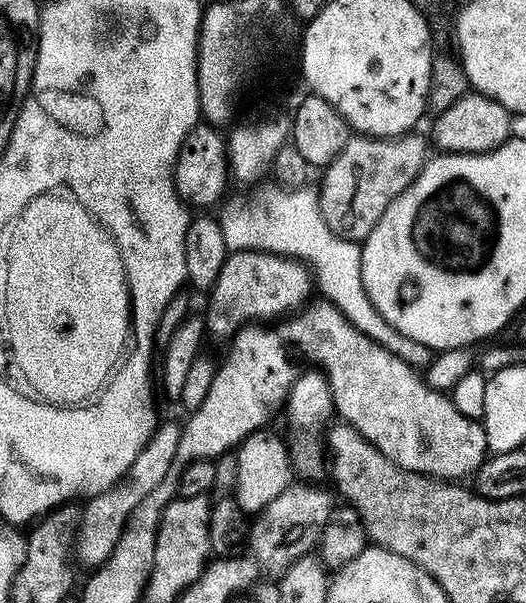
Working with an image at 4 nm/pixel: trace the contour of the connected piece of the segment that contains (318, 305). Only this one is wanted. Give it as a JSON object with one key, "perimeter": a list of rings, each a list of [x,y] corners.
{"perimeter":[[[316,300],[273,326],[247,324],[234,333],[228,344],[230,349],[226,352],[226,361],[217,365],[212,386],[208,386],[208,398],[204,398],[204,402],[200,402],[200,406],[187,415],[190,417],[186,424],[181,425],[180,446],[174,459],[175,469],[181,470],[193,460],[214,460],[237,449],[247,436],[265,429],[274,411],[277,408],[279,411],[285,405],[290,387],[304,371],[304,366],[310,365],[317,366],[328,378],[335,413],[392,462],[447,482],[457,481],[462,478],[458,476],[466,476],[469,472],[470,475],[477,473],[488,456],[482,424],[477,419],[460,414],[447,393],[428,386],[423,373],[415,365],[393,356],[387,348],[381,348],[375,340],[368,338],[368,334],[356,330],[356,326],[352,326],[352,322],[348,322],[348,318],[344,318],[341,310],[329,300]]]}

